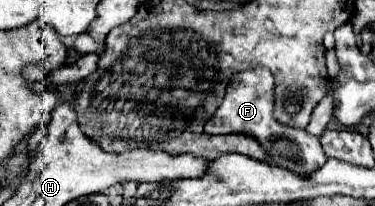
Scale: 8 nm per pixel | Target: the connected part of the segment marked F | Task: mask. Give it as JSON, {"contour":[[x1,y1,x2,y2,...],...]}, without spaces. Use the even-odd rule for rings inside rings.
{"contour":[[266,68,244,70,234,76,234,80,226,88,224,102,214,112,214,116,205,121,204,132,208,134,230,134,230,132,250,134,266,150,270,162,280,164,288,168,290,172,298,172,302,176,314,172,316,168,324,164,324,160,328,160,318,136,312,136,304,128,292,128,292,126,280,124,274,118,274,76]]}

